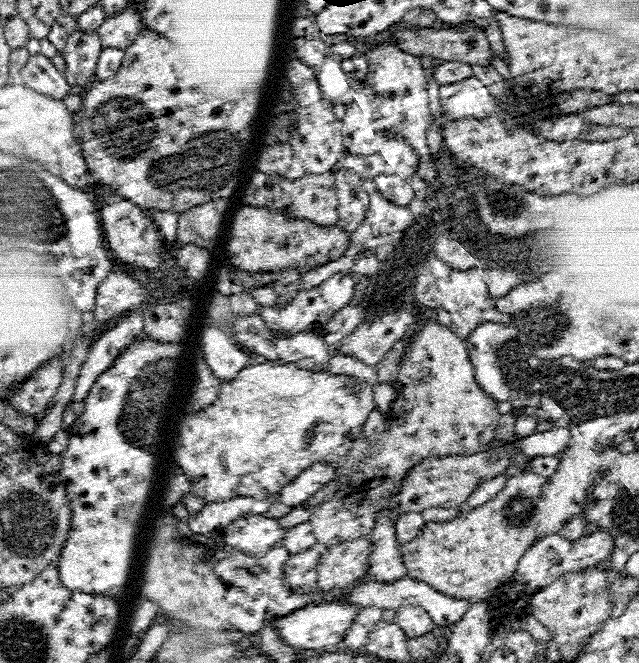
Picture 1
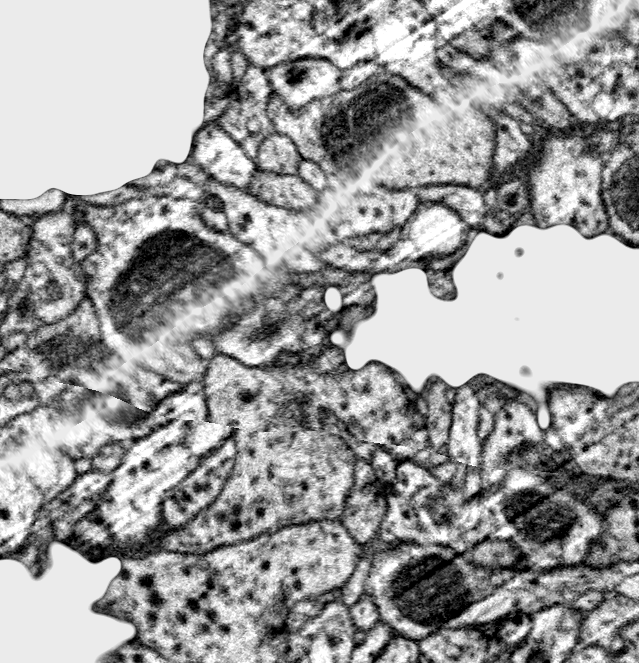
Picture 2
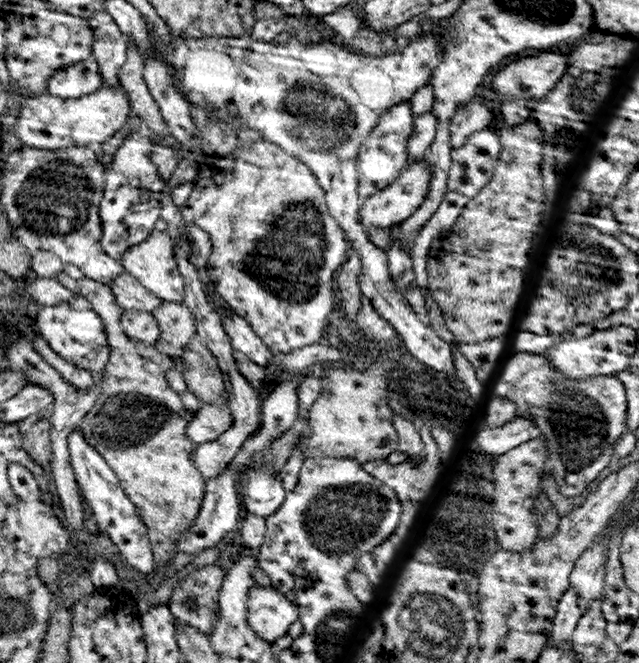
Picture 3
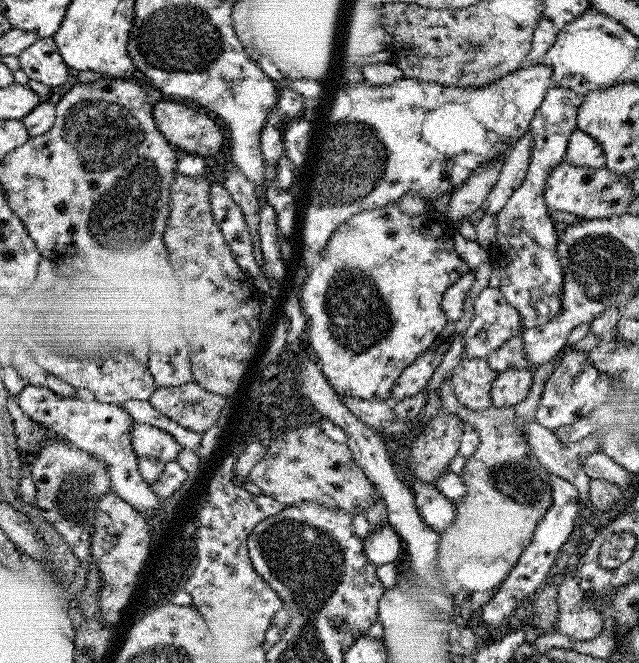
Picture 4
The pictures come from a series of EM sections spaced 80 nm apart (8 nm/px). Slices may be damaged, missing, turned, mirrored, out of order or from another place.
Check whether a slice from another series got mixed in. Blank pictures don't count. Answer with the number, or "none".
none

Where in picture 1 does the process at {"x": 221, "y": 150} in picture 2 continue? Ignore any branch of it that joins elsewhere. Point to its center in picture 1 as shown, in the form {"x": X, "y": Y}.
{"x": 255, "y": 533}

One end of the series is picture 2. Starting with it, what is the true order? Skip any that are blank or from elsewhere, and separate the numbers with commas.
2, 3, 4, 1

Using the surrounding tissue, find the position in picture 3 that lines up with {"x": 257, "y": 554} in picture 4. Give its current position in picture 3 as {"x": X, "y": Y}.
{"x": 395, "y": 520}

